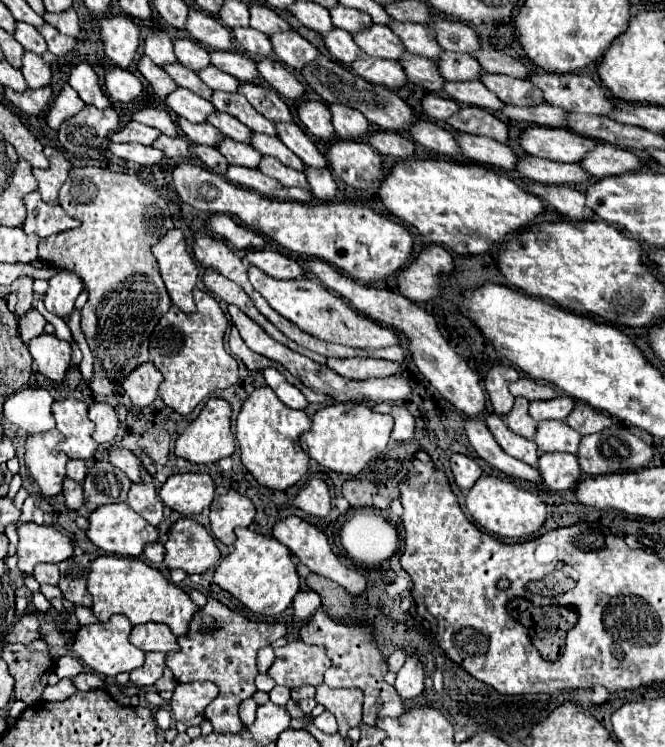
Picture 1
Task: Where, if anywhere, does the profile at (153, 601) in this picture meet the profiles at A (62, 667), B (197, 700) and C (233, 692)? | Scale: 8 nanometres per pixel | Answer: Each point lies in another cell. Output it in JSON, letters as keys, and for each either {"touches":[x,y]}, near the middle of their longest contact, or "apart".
{"A":"apart","B":"apart","C":{"touches":[189,625]}}

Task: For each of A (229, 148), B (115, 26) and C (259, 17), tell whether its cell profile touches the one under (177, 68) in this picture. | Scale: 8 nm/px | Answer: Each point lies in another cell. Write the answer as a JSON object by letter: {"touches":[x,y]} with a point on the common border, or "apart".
{"A":"apart","B":"apart","C":"apart"}

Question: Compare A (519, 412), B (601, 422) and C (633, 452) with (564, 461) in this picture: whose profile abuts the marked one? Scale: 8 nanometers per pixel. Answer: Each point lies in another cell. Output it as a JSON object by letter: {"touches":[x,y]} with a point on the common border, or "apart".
{"A":"apart","B":"apart","C":{"touches":[578,464]}}

